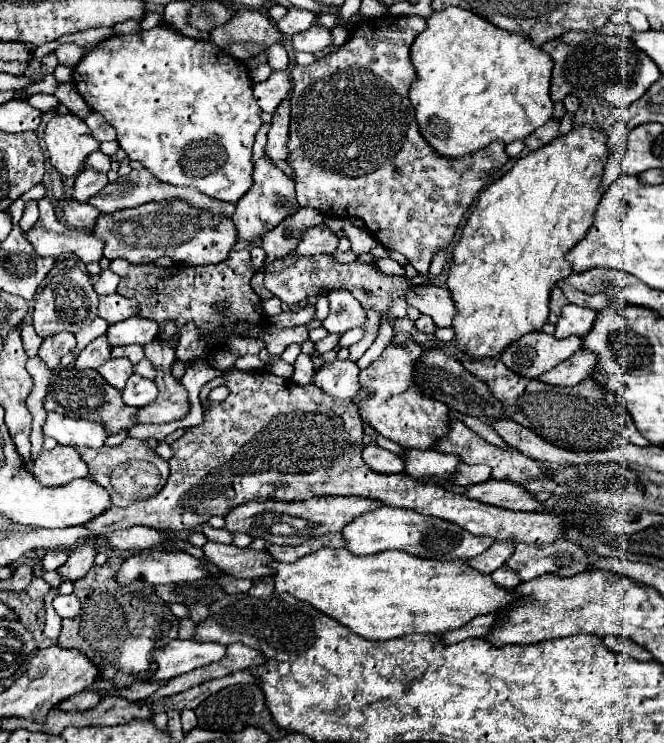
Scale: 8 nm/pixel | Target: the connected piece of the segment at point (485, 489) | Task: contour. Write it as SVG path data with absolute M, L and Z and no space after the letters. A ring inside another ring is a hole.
M489 479L487 483L469 485L469 487L465 487L465 495L479 503L501 507L501 509L543 511L543 507L531 497L531 493L525 493L523 487L515 487L509 481Z

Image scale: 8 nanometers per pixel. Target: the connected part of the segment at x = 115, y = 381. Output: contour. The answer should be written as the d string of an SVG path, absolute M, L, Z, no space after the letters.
M121 357L121 359L109 359L97 371L105 377L105 381L109 385L113 385L115 389L121 391L125 387L127 379L133 375L133 363L129 359L125 359L125 357Z

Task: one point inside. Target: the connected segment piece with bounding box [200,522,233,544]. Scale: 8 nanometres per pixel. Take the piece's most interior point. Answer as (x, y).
(223, 536)

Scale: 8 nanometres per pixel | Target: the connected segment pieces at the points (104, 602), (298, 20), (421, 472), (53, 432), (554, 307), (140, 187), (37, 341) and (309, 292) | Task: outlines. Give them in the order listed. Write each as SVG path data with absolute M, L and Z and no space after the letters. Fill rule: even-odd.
M109 557L103 567L93 567L83 581L75 581L75 595L81 599L81 613L71 621L63 621L59 645L67 649L77 649L91 663L99 669L97 681L111 681L115 687L115 667L119 667L119 661L125 663L125 669L145 669L147 657L153 657L153 653L161 647L165 647L169 641L173 641L179 633L179 619L167 609L165 603L159 603L155 595L151 597L151 603L139 603L133 599L133 591L153 591L153 587L145 581L133 581L131 585L121 585L115 575L123 563L123 557ZM159 619L169 619L173 623L173 629L167 633L157 631Z
M291 7L291 9L287 11L287 15L277 21L277 29L279 29L283 35L291 37L291 35L295 35L295 33L307 31L313 23L315 23L315 13L305 11L305 9L293 9L293 7Z
M405 449L401 459L405 463L407 475L411 475L411 477L439 475L443 479L449 479L449 475L453 475L459 465L459 457L437 453L435 449L427 449L427 451Z
M49 413L43 425L43 437L53 437L59 445L67 447L93 447L99 449L105 443L107 433L99 423L87 419L71 419L67 415Z
M553 287L553 289L551 289L551 303L549 303L549 309L551 309L551 313L549 313L549 323L551 323L551 325L557 323L557 319L559 319L559 315L561 315L561 307L567 305L567 303L569 303L569 301L567 301L567 297L563 295L563 291L561 291L559 287Z
M135 169L135 171L131 171L127 177L119 177L117 181L107 183L107 187L103 187L101 193L97 193L95 197L89 199L89 205L97 207L101 213L113 213L113 211L117 211L117 209L139 207L139 205L143 205L143 203L151 203L151 201L171 201L171 199L185 201L185 203L189 203L191 207L209 211L209 213L213 213L213 215L233 217L233 211L235 211L235 203L211 199L211 197L207 197L207 195L203 195L201 191L195 191L195 189L191 189L191 187L173 187L173 185L161 183L161 181L157 181L147 169Z
M21 323L21 325L19 325L19 331L21 331L21 339L23 339L23 347L25 347L27 355L29 355L29 357L31 357L31 355L37 355L39 345L41 345L43 339L35 335L33 325L31 325L31 323Z
M283 255L275 259L273 265L265 267L265 287L279 297L283 303L297 305L299 301L305 301L307 297L317 297L323 291L335 291L335 289L347 289L365 309L375 309L383 317L389 315L393 303L397 299L407 297L407 293L415 291L421 285L409 283L405 275L387 275L375 265L365 265L365 263L347 263L341 265L337 263L331 255L313 255L313 257L303 257L303 255Z

